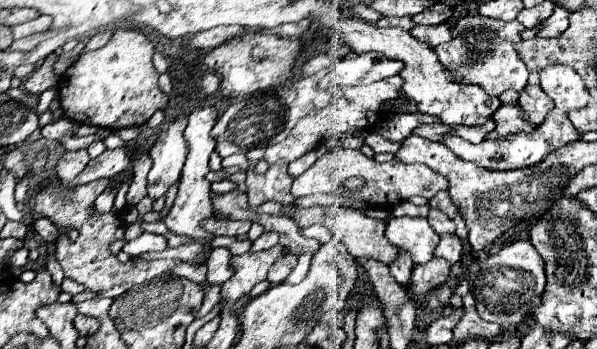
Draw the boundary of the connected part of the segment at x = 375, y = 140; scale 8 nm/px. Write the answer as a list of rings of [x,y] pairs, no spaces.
[[[370,131],[365,138],[367,144],[375,153],[393,153],[396,154],[404,141],[390,142],[385,140],[376,131]]]

